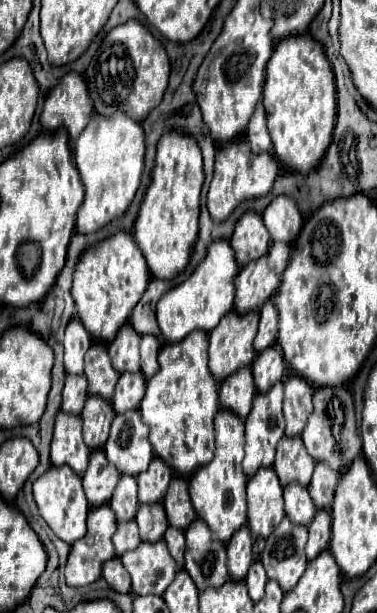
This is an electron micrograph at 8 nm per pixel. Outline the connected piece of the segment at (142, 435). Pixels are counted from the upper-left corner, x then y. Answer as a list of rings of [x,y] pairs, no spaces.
[[[137,409],[115,415],[103,451],[119,473],[137,477],[147,469],[153,459],[153,449],[149,443],[149,429],[141,421]]]

